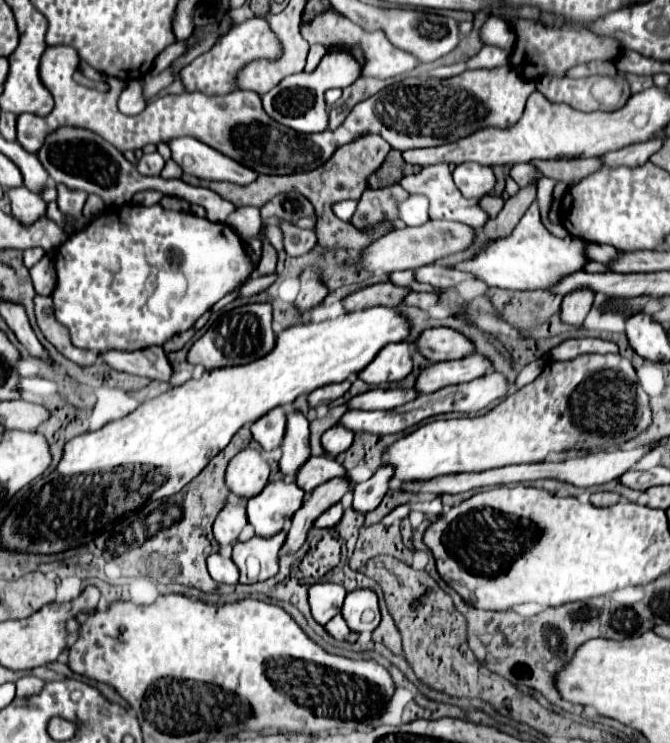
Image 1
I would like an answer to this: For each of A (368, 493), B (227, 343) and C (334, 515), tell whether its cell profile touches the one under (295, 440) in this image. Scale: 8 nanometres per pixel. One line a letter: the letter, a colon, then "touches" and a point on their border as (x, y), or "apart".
A: apart
B: apart
C: apart

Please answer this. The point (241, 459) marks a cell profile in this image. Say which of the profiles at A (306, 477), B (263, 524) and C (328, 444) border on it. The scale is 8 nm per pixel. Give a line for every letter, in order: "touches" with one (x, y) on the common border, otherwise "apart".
A: apart
B: touches (257, 493)
C: apart

